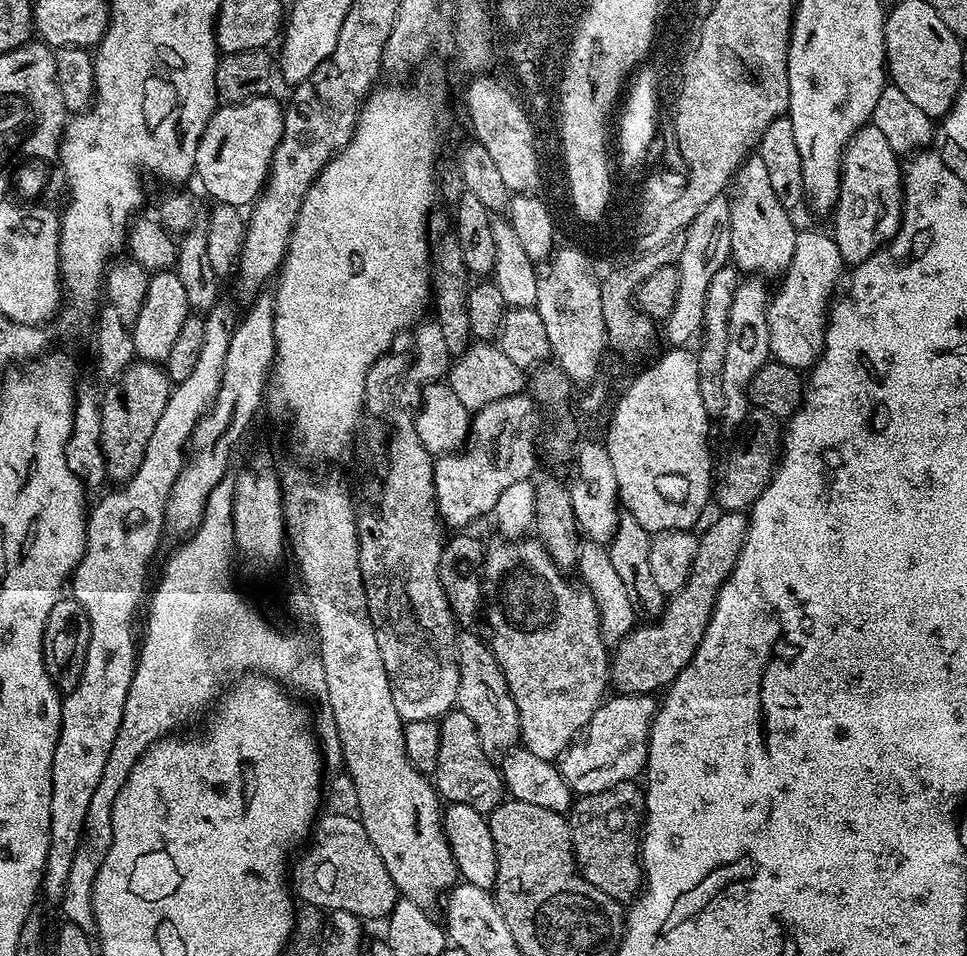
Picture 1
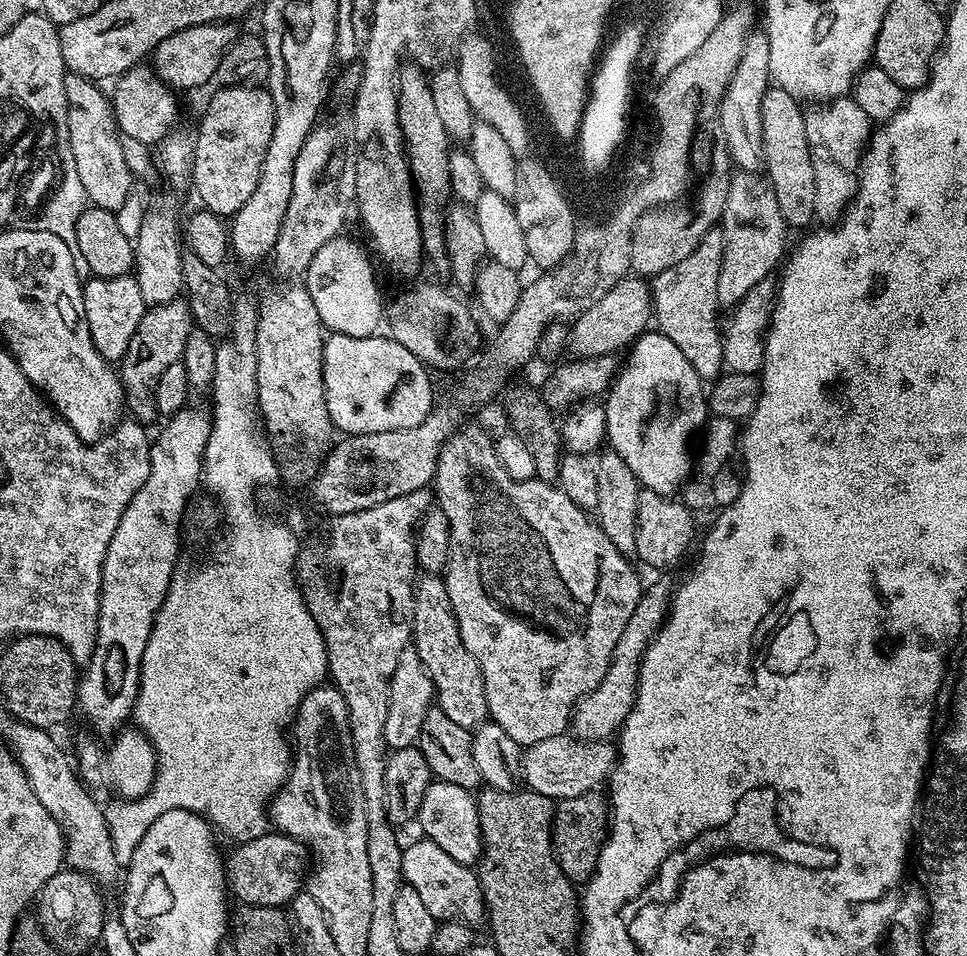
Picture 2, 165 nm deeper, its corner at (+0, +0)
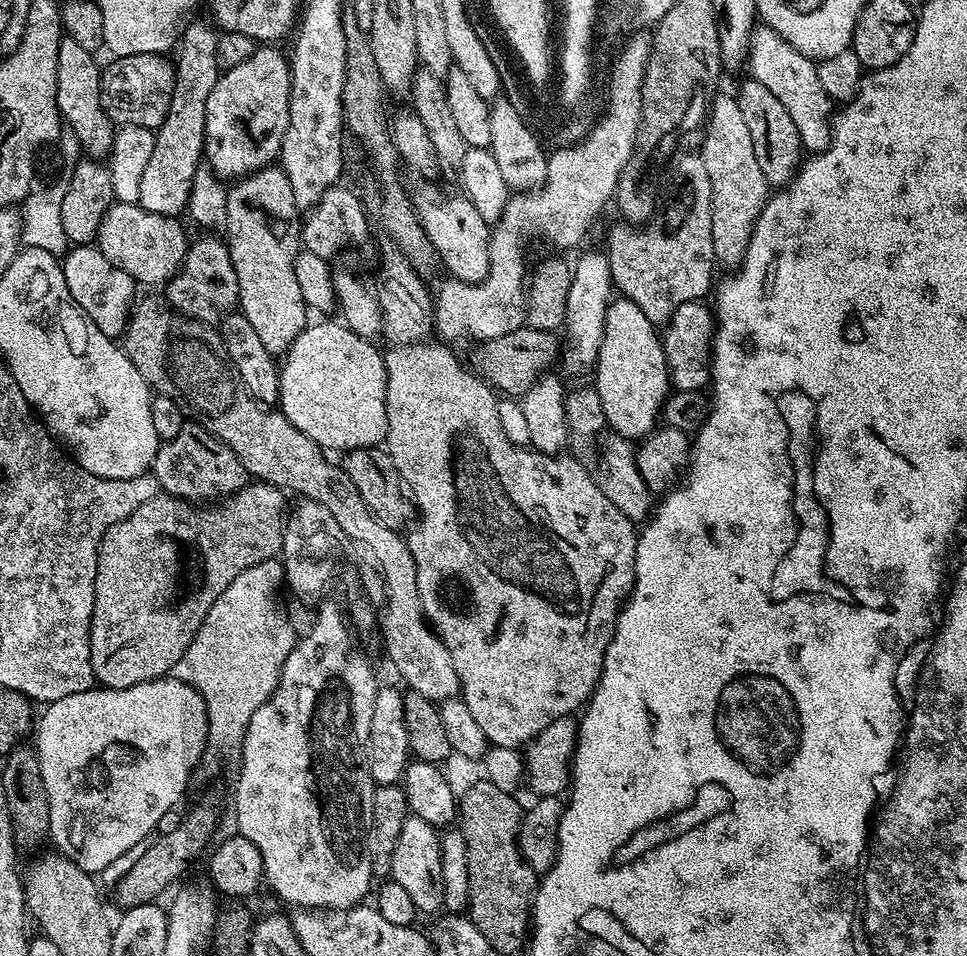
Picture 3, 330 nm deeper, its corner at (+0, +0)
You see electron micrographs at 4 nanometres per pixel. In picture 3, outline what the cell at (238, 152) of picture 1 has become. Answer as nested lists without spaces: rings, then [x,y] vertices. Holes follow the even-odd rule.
[[[276,46],[257,47],[246,62],[221,71],[216,79],[210,98],[206,98],[206,126],[204,127],[204,155],[207,167],[221,178],[239,178],[269,167],[279,157],[282,138],[290,122],[290,90],[292,70],[287,55],[279,52]]]

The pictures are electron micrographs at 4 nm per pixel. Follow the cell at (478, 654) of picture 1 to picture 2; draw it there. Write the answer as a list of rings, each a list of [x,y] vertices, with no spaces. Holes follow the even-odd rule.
[[[424,574],[416,581],[410,644],[418,654],[426,674],[432,680],[435,707],[440,708],[442,714],[446,714],[446,718],[451,718],[457,726],[469,730],[475,730],[485,723],[489,719],[489,714],[482,670],[478,666],[478,662],[474,662],[474,654],[470,654],[470,650],[466,650],[466,646],[462,642],[462,634],[458,630],[456,615],[450,606],[450,594],[446,594],[446,586],[439,575]]]

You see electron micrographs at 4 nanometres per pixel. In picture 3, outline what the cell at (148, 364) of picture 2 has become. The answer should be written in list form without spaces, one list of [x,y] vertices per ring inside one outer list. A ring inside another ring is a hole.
[[[200,236],[191,241],[188,257],[179,272],[167,281],[167,303],[177,313],[193,317],[205,322],[216,322],[216,319],[229,310],[237,307],[240,291],[238,290],[238,274],[234,274],[234,262],[230,258],[230,250],[223,239],[216,236]]]

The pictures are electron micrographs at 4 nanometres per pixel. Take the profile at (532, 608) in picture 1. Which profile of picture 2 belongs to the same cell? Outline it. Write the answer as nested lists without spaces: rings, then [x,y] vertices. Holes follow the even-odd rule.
[[[465,426],[446,442],[436,466],[434,500],[442,514],[446,514],[450,526],[450,546],[442,579],[446,586],[446,594],[450,594],[450,606],[456,615],[462,642],[466,650],[474,654],[474,662],[478,662],[482,670],[491,723],[502,726],[502,730],[506,730],[506,734],[510,734],[510,738],[514,738],[514,742],[521,746],[542,742],[542,738],[554,738],[564,734],[577,702],[586,694],[590,694],[590,690],[594,690],[598,682],[602,682],[602,674],[606,674],[610,666],[614,646],[618,646],[618,638],[622,638],[622,629],[626,627],[626,622],[630,622],[630,614],[634,614],[634,606],[638,606],[640,601],[642,583],[640,584],[639,574],[632,569],[633,561],[616,549],[614,542],[606,538],[599,524],[585,509],[570,502],[563,488],[537,479],[510,478],[510,474],[506,474],[498,458],[493,437],[488,437],[480,428]]]

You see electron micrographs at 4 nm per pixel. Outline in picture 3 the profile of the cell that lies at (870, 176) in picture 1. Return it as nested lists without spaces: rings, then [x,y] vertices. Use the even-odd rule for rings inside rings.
[[[760,26],[753,32],[752,41],[748,47],[746,72],[751,79],[762,82],[762,86],[766,86],[766,90],[770,90],[770,94],[774,94],[774,98],[778,98],[778,102],[782,102],[782,106],[786,106],[786,111],[794,121],[794,126],[798,126],[800,146],[805,153],[824,152],[831,146],[834,101],[826,94],[826,90],[822,90],[822,82],[818,82],[816,64],[813,61],[806,59],[798,50],[794,50],[794,46],[790,46],[790,42],[786,42],[786,38],[782,38],[774,29]]]

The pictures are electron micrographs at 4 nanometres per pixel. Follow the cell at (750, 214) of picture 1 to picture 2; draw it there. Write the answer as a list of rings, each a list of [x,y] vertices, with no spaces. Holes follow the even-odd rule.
[[[763,30],[749,32],[742,50],[742,58],[730,78],[728,89],[724,91],[724,96],[718,102],[718,108],[720,108],[719,135],[728,148],[729,161],[741,172],[759,173],[764,166],[762,98],[770,87],[769,58],[770,42],[768,41],[768,33]]]

